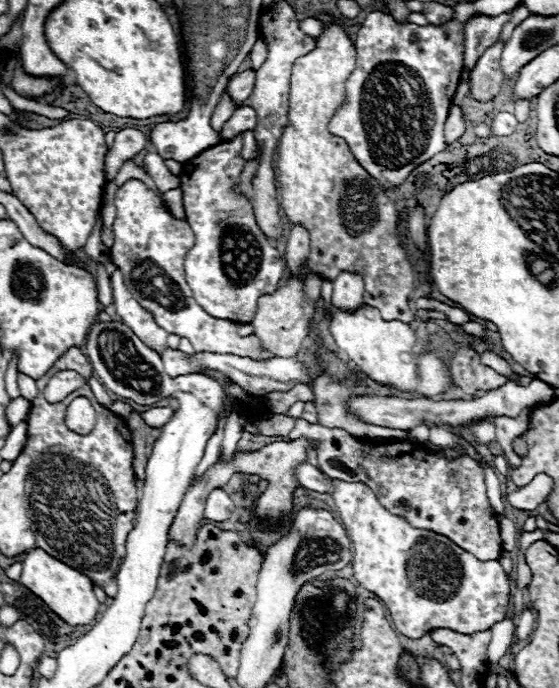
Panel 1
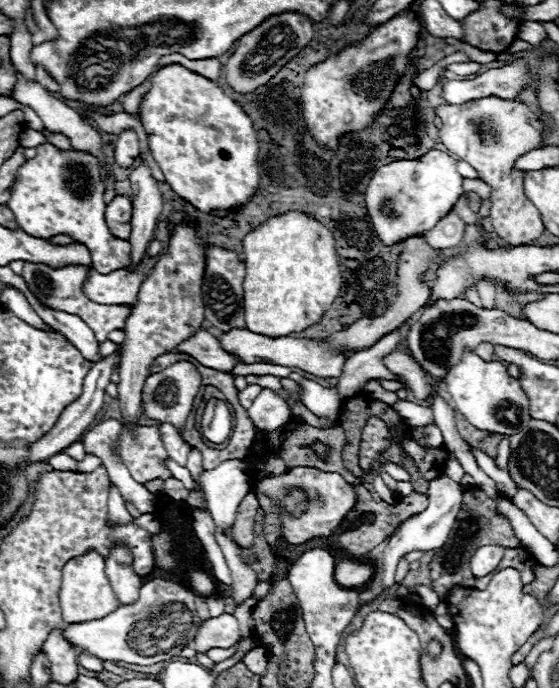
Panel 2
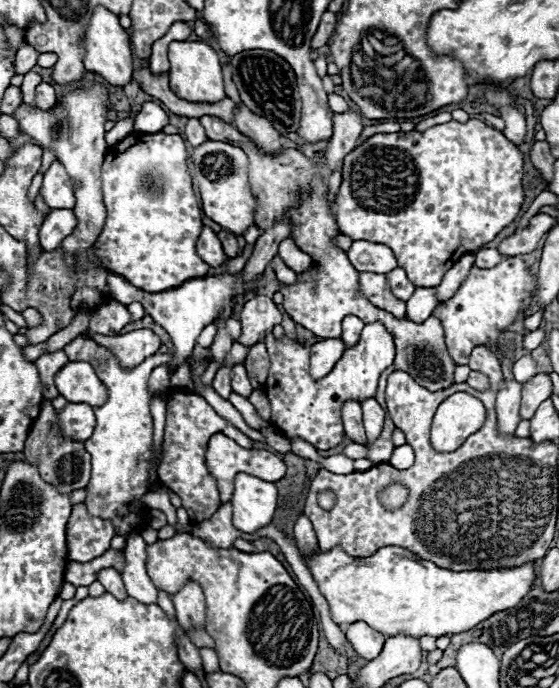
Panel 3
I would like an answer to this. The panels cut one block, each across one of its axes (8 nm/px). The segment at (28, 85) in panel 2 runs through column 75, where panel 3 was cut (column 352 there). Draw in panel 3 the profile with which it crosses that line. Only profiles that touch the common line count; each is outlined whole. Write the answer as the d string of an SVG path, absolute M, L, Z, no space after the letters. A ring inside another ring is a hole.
M354 110L334 114L334 134L324 154L330 172L334 172L342 164L344 156L356 148L356 138L360 136L362 128L364 128L362 116L356 114Z

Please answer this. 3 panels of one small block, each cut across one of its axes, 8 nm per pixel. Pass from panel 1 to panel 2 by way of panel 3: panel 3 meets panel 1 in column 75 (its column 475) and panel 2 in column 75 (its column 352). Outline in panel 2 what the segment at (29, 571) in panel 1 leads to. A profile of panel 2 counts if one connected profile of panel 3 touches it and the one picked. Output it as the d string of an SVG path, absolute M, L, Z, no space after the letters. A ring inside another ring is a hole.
M88 552L84 556L76 556L68 560L62 568L62 582L60 582L60 608L62 620L68 624L100 620L118 608L118 600L110 588L110 582L104 574L104 558L96 552Z

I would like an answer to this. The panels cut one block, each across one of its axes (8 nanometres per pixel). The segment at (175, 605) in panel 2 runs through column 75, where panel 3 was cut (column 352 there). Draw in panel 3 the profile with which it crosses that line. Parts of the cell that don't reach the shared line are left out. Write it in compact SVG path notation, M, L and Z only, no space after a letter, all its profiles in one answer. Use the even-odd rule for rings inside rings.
M354 622L346 628L346 636L350 640L350 644L354 646L354 650L364 658L364 660L374 660L380 650L382 644L386 640L384 634L376 632L374 628L370 628L366 622Z

